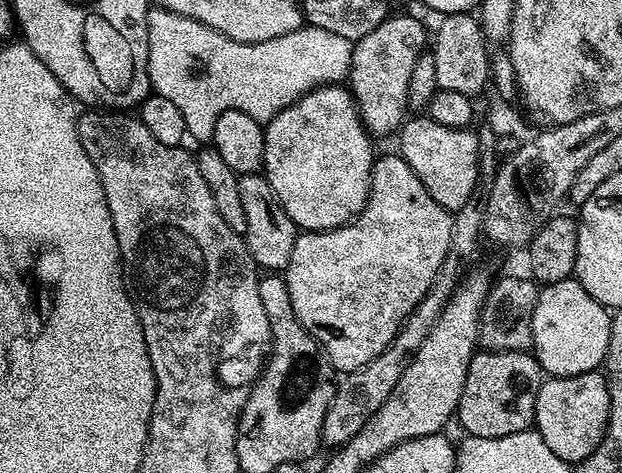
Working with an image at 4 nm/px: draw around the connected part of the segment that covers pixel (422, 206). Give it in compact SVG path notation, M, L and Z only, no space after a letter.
M391 151L384 157L383 154L376 156L375 166L371 169L371 190L367 196L367 205L355 220L336 229L300 232L299 238L293 243L293 255L289 255L289 263L285 270L289 299L293 299L293 311L297 315L297 319L318 341L319 348L323 350L323 356L340 374L349 374L355 369L365 367L365 363L377 359L377 355L381 355L381 351L385 351L385 347L389 347L389 343L395 338L397 331L403 326L403 321L413 311L413 307L417 307L417 303L421 303L421 295L425 295L425 291L429 291L429 283L433 283L433 279L437 275L437 267L441 267L441 263L445 259L445 251L449 251L451 219L452 214L449 210L441 207L441 203L437 203L437 199L433 199L433 195L429 195L429 191L425 191L425 183L421 183L421 179L417 179L413 167L409 167L409 163L405 163L405 159L399 156L398 152Z

